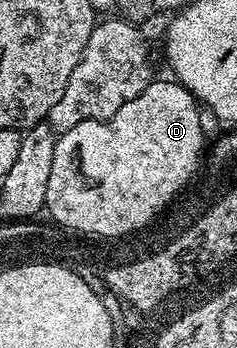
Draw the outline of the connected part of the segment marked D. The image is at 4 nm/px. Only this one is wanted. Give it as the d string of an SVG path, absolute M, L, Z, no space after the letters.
M152 78L151 84L141 89L133 101L125 101L113 117L81 121L81 125L73 125L73 129L56 138L45 204L49 213L74 227L116 235L143 223L190 175L199 149L199 135L205 131L205 124L199 116L201 104L182 83L166 78Z

